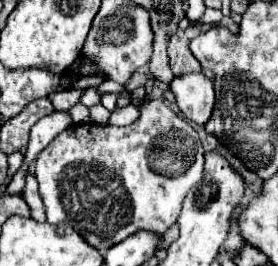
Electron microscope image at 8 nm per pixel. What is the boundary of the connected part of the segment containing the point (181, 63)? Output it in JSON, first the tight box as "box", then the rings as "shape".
{"box":[167,27,213,79],"shape":[[[189,27],[183,31],[177,31],[169,37],[169,45],[167,45],[167,55],[171,61],[171,69],[177,77],[187,75],[187,73],[203,73],[207,79],[213,79],[211,73],[207,73],[207,69],[203,69],[199,65],[199,61],[191,55],[189,51],[189,41],[197,35],[197,29]]]}

